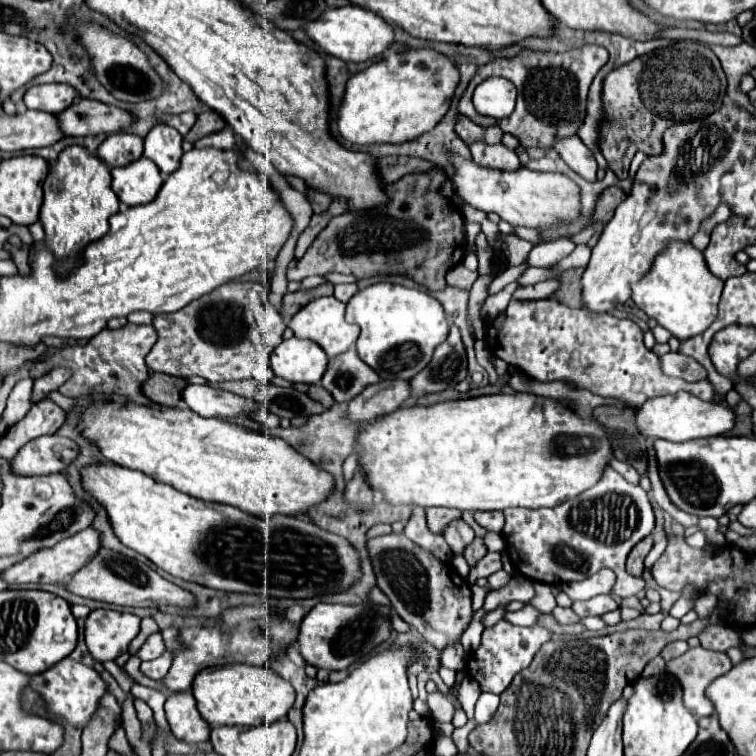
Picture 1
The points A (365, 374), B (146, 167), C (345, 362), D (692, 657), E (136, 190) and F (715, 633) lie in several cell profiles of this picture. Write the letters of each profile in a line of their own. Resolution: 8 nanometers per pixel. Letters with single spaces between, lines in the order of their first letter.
A C
B E
D
F

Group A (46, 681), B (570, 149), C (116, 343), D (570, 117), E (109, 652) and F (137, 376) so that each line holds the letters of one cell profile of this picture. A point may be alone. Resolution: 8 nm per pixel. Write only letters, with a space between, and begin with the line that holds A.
A
B
C F
D
E

